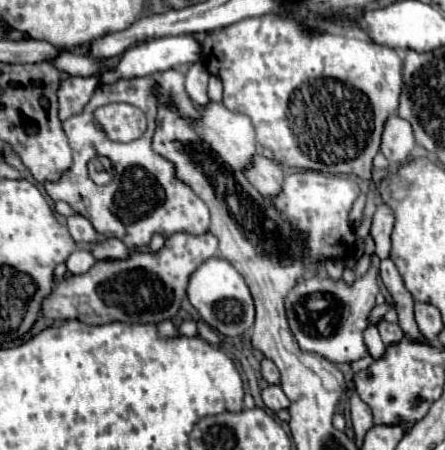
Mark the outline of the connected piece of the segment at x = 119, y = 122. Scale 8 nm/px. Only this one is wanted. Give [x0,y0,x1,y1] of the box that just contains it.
[95,104,147,142]

